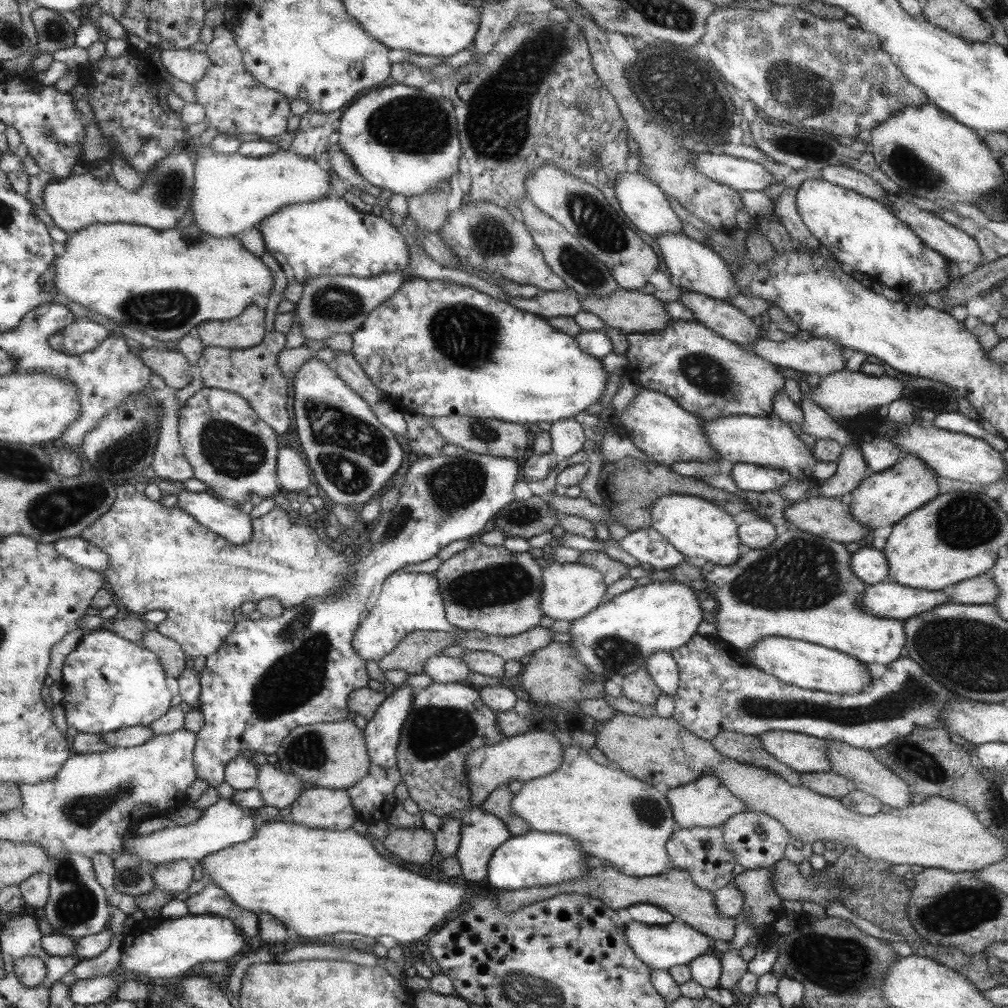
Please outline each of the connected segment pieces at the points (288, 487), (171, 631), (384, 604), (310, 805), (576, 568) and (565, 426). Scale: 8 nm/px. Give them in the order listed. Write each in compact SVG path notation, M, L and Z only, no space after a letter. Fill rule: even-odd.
M283 446L277 456L277 480L281 483L284 493L289 496L305 491L314 483L306 461L291 448L283 448Z
M124 484L118 486L118 499L117 502L111 507L111 510L104 514L99 520L89 526L83 533L82 538L87 542L99 546L103 551L107 551L107 554L111 557L109 562L109 568L103 572L103 577L107 586L116 596L116 600L123 604L131 616L137 617L140 614L144 614L148 610L162 610L165 612L165 618L155 627L163 636L171 637L181 647L181 651L187 656L191 656L192 660L197 656L209 656L212 655L220 646L221 643L231 634L234 627L234 617L232 612L234 608L239 608L243 602L254 602L263 599L273 597L281 603L283 608L293 607L306 602L311 597L317 597L317 599L327 599L331 595L337 595L341 591L341 587L345 587L349 583L349 575L351 575L351 562L348 562L348 553L345 551L335 552L334 549L328 548L319 540L316 536L313 528L307 528L304 525L289 524L290 516L289 510L284 506L275 505L268 513L254 518L251 520L252 526L252 538L243 542L243 544L229 544L223 537L218 536L215 532L211 532L209 529L204 528L203 525L198 524L197 520L189 516L189 513L183 511L179 507L165 507L159 504L157 501L151 501L145 497L143 493L135 491L134 486L131 484Z
M396 571L385 578L381 584L381 589L373 607L367 612L367 616L362 623L357 626L357 631L352 637L353 651L357 655L369 662L377 663L383 655L388 655L397 646L397 643L404 638L408 632L415 631L443 631L443 632L459 632L459 628L449 624L445 619L444 600L441 599L439 591L440 584L437 583L436 577L431 573L415 573Z
M315 787L303 789L289 808L295 824L309 828L341 831L357 818L345 789Z
M553 562L545 566L543 570L543 588L539 608L541 614L553 618L553 620L577 620L593 611L604 599L604 576L589 565L581 563L557 563Z
M573 417L552 423L548 434L551 438L551 452L558 458L570 457L583 450L586 438Z

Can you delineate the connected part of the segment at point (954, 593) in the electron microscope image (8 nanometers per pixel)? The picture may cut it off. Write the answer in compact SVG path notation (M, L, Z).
M984 573L953 584L947 592L949 600L953 603L993 605L993 600L997 598L997 585L993 583L989 573Z

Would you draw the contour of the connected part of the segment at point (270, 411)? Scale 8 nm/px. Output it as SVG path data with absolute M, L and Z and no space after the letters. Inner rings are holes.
M275 329L266 332L257 346L244 349L226 349L219 347L203 347L201 357L197 361L197 374L206 388L224 389L226 392L237 393L243 397L256 412L264 424L267 424L277 435L284 434L289 428L287 414L287 379L281 375L277 365L277 354L286 344L286 334L279 334Z

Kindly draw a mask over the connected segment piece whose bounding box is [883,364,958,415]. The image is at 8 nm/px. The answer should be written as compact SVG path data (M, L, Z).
M883 364L884 374L889 378L897 378L903 382L900 400L907 402L916 413L928 410L935 414L956 412L958 400L945 384L923 377L903 374L888 364Z

